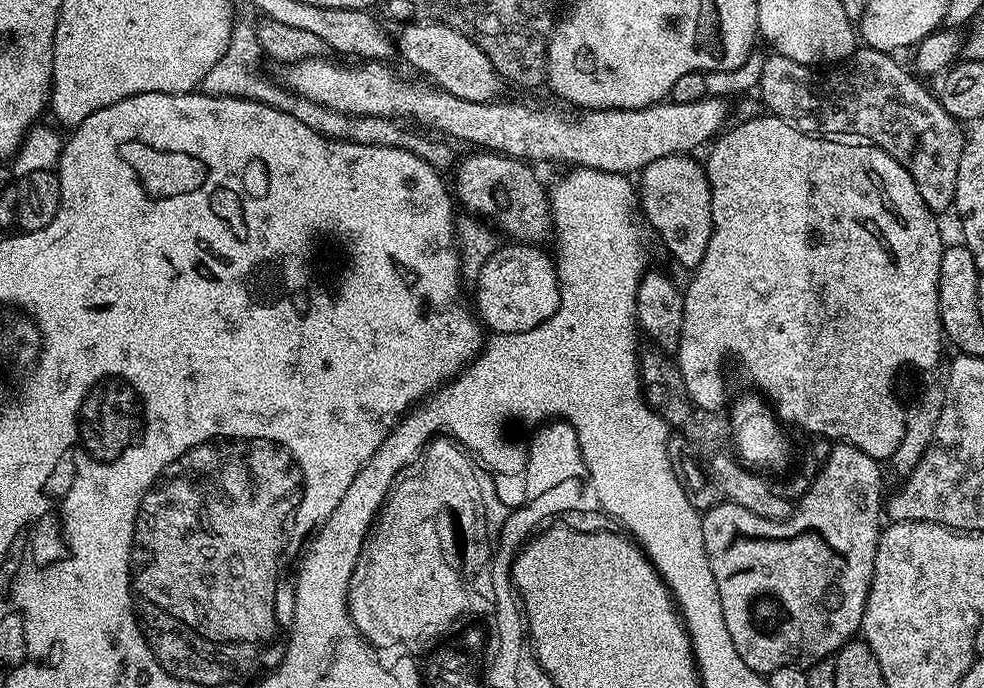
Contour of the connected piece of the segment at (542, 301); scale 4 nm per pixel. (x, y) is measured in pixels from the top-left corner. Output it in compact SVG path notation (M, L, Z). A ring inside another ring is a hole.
M512 242L500 246L480 267L476 283L477 315L481 323L493 333L525 333L550 318L560 305L560 283L555 263L538 248L526 242Z

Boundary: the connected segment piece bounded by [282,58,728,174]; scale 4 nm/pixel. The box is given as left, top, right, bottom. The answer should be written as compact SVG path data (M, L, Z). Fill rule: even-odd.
M317 58L287 65L283 69L283 87L293 96L301 96L347 116L417 120L425 124L420 125L425 129L445 132L448 135L445 137L461 145L476 144L472 146L515 156L525 162L561 160L568 164L564 166L636 174L655 159L676 153L695 153L699 144L707 145L725 127L724 119L728 116L728 108L724 105L727 103L720 98L705 98L685 104L661 102L651 104L649 108L591 110L539 108L536 104L523 104L520 100L505 98L497 98L491 104L466 102L462 98L454 98L454 94L441 92L420 78L399 80L395 70L387 68L389 65L384 62L340 63L344 64L331 64L328 58Z

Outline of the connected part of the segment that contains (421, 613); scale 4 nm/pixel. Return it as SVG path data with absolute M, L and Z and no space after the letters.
M432 444L428 448L428 456L400 480L400 488L396 488L396 496L392 496L392 504L388 504L388 512L384 512L384 520L380 520L380 528L376 528L376 536L364 539L364 548L360 551L358 562L352 571L348 583L348 613L352 621L360 624L369 638L369 645L398 646L414 650L421 648L432 636L444 632L460 614L460 578L472 574L480 574L482 578L493 578L486 568L486 543L478 528L464 528L464 532L456 532L456 524L452 526L452 482L458 474L477 476L478 466L470 465L469 460L462 457L452 444Z

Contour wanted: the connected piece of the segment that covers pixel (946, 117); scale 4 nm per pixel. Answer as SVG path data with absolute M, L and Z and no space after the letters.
M860 46L847 60L841 60L828 67L799 64L794 62L794 58L786 58L779 54L771 55L764 56L758 85L759 103L771 115L782 118L782 122L802 130L802 134L825 138L859 138L865 144L881 148L886 154L890 154L890 158L894 158L894 162L898 162L908 171L910 178L914 178L914 186L918 186L922 202L926 202L926 206L932 212L943 214L947 208L953 207L958 182L958 162L962 162L965 129L961 121L955 120L940 105L939 99L933 93L931 96L915 80L917 77L911 71L908 73L896 61L895 55L879 52L876 48Z

